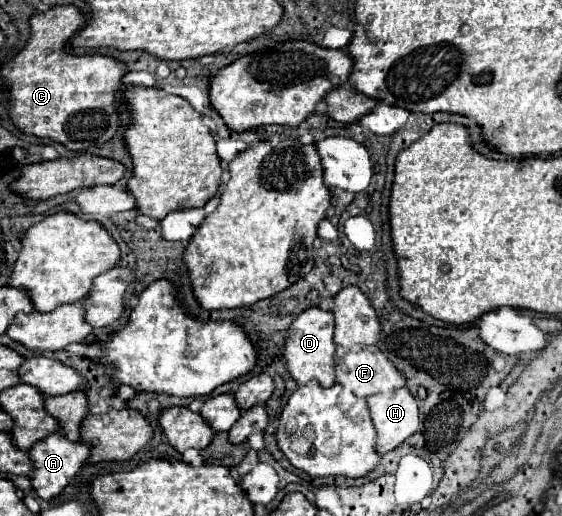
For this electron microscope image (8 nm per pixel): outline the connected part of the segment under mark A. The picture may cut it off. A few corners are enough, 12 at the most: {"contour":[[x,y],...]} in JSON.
{"contour":[[61,431],[29,449],[31,487],[53,499],[87,461],[89,447]]}

